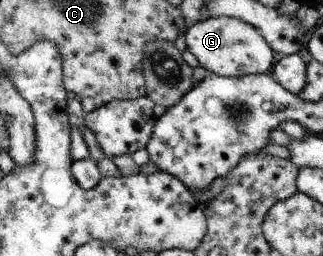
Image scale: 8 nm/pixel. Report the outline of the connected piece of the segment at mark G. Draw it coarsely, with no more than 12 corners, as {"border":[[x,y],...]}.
{"border":[[238,18],[185,31],[199,65],[219,76],[268,74],[266,37]]}

